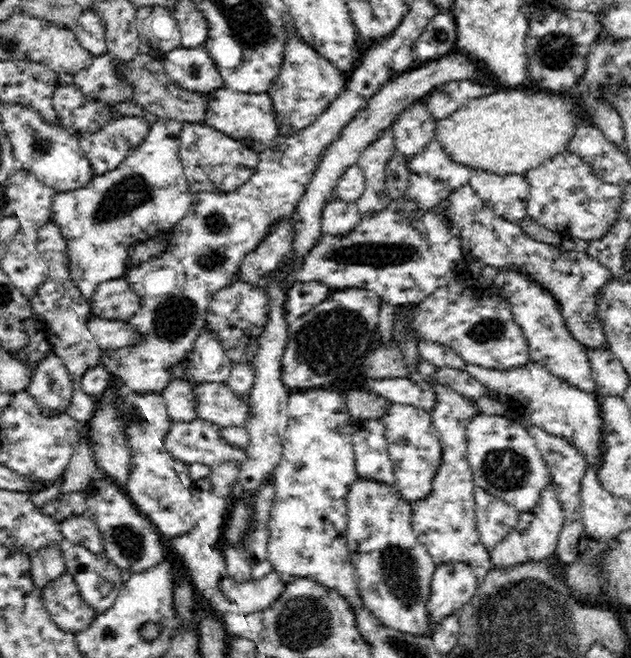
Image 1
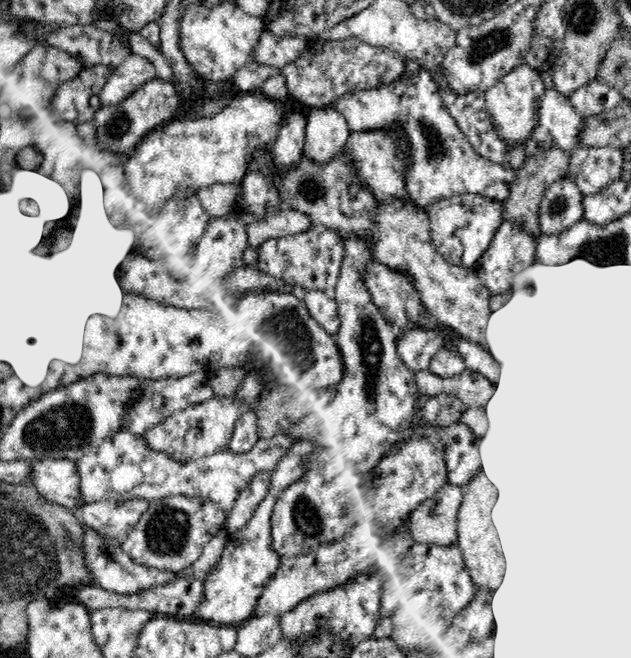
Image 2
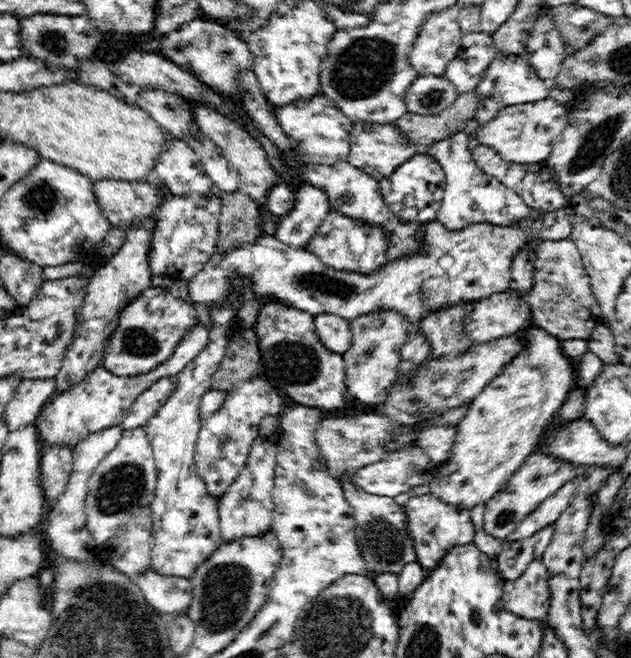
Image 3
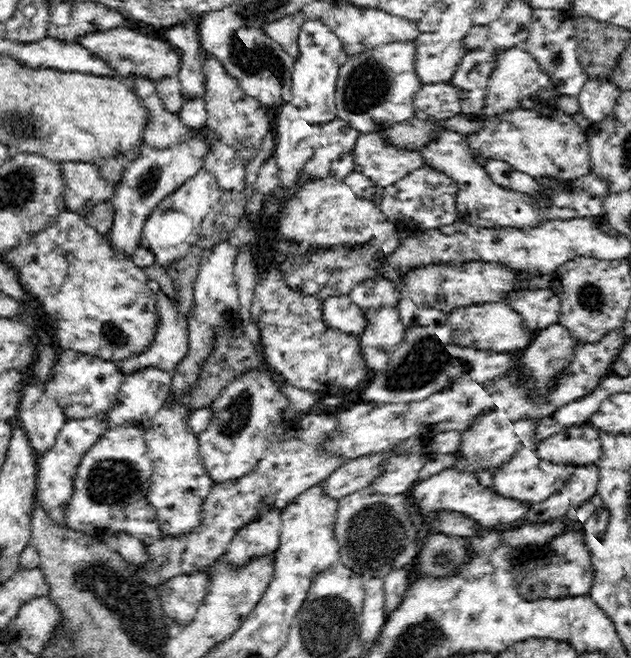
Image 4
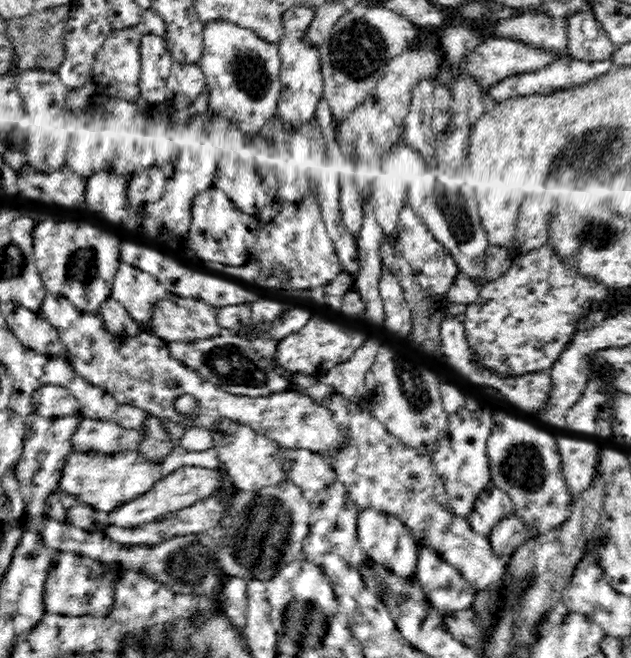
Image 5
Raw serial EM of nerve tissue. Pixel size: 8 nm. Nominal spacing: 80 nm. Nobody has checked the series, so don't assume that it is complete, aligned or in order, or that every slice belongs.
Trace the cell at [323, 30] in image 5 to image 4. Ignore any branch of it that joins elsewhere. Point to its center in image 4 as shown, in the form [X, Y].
[285, 32]

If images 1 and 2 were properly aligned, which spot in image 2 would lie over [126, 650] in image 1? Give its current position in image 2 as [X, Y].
[11, 138]

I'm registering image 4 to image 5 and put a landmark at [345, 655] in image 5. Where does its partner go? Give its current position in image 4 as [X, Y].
[293, 657]

